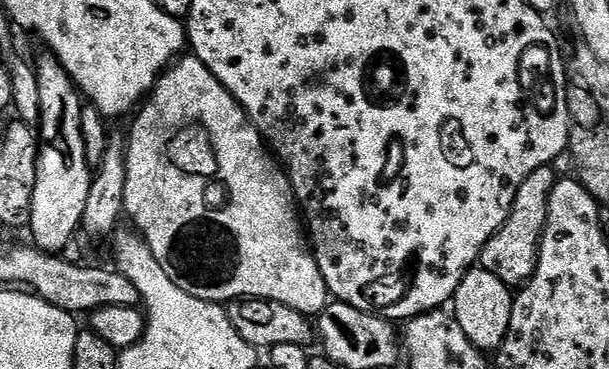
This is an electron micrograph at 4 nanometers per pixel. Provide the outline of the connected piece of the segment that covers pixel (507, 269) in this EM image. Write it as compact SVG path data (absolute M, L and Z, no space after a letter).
M551 166L537 168L537 172L533 172L533 176L529 176L525 184L521 184L521 188L517 188L511 214L503 227L489 239L483 251L479 253L478 265L493 272L493 276L497 276L497 280L501 280L506 286L522 287L535 275L539 245L543 239L543 229L549 212L549 192L553 192L557 181L557 174L553 171Z

